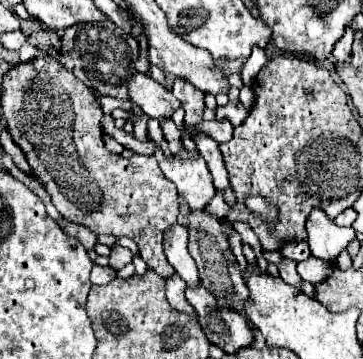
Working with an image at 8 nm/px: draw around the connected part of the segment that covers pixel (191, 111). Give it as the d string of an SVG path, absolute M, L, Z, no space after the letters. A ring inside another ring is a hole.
M176 79L174 81L174 89L172 93L182 101L182 107L186 111L186 117L184 117L184 123L186 127L196 127L202 117L204 117L204 109L206 109L206 103L204 103L204 93L198 91L196 87L192 87L188 81L184 79Z

